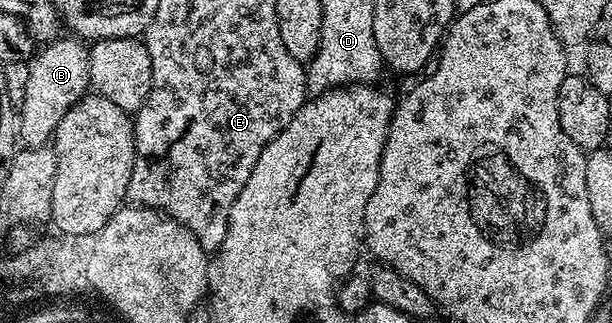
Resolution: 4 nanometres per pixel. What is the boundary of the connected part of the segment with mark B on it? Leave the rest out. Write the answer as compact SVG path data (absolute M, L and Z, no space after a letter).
M59 37L54 42L45 44L29 60L28 85L24 89L24 97L16 115L16 131L26 147L41 147L49 144L64 113L68 113L68 109L87 94L90 87L87 48L77 38L66 38Z

